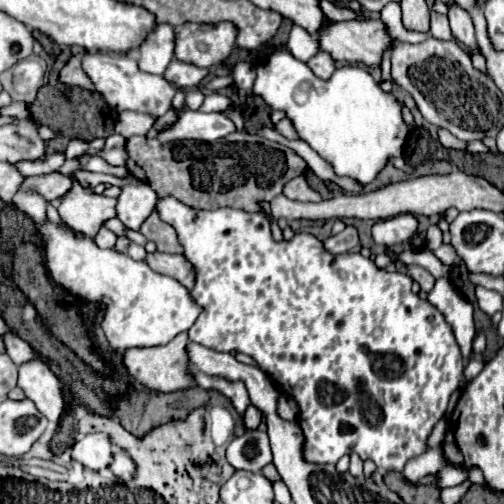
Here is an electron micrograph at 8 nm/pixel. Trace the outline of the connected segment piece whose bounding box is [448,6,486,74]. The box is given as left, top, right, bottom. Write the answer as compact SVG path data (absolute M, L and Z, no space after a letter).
M448 6L448 20L450 20L454 38L464 44L464 48L468 50L468 54L472 58L474 68L486 74L486 60L474 38L474 26L472 26L472 18L468 16L468 12L464 12L462 8L456 8L456 6Z

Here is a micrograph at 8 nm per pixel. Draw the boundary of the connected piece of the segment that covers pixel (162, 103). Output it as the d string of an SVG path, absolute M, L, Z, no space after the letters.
M86 52L82 56L82 70L94 84L94 92L104 96L110 108L114 110L136 110L136 112L148 112L152 116L164 116L170 106L176 90L172 84L164 80L164 76L140 72L138 60L128 54L110 54L110 52Z

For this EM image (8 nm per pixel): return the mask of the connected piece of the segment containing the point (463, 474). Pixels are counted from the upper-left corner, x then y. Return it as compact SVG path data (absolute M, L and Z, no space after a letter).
M448 464L446 468L438 470L434 474L434 478L436 478L436 486L438 488L452 488L452 486L458 486L458 484L466 482L468 480L468 472L464 468Z

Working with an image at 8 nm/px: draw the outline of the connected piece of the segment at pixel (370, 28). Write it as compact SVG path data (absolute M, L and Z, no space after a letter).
M348 20L330 24L326 22L324 28L318 32L318 44L322 50L330 52L332 58L340 64L364 64L366 68L378 68L382 64L382 56L386 50L394 48L396 38L388 34L382 20Z

